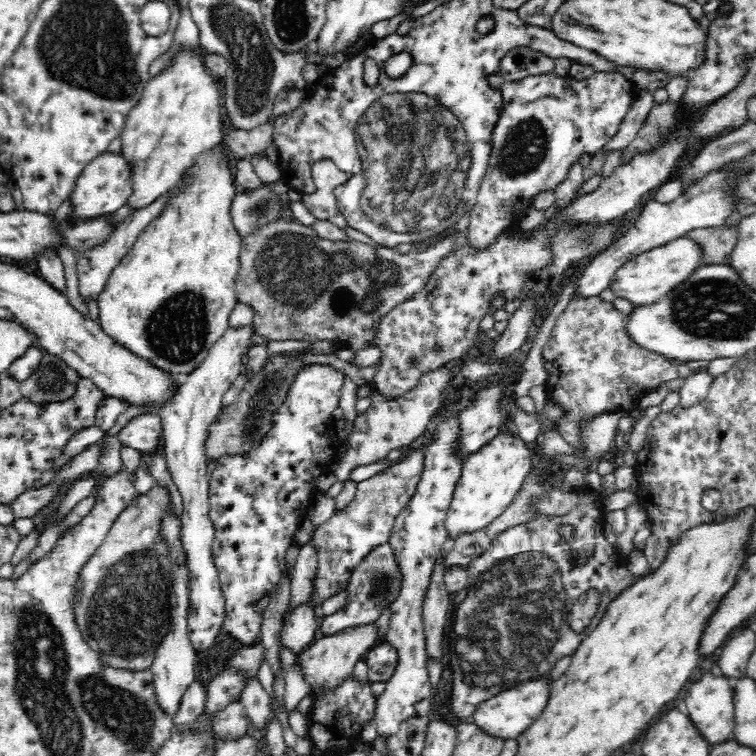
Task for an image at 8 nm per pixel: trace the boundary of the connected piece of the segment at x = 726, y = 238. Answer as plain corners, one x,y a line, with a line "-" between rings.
710,226
692,229
685,234
702,249
702,264
724,264
737,242
738,226

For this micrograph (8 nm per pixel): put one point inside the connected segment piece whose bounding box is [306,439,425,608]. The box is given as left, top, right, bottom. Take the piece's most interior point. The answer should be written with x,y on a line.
341,543

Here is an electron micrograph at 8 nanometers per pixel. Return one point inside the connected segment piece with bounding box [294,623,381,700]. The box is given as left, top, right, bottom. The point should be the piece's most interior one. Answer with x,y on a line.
326,664

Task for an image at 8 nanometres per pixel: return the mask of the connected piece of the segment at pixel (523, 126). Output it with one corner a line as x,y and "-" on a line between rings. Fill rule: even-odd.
550,70
538,76
529,76
518,82
505,82
502,86
503,107
493,130
493,147
488,170
477,191
477,201
468,212
468,245
474,251
482,251
493,245
506,228
512,226
534,197
541,192
553,191
567,176
570,167
578,163
580,154
598,152
616,136
622,119
628,114
636,95
636,88
621,73
595,72
590,78
575,80
569,75
558,76

